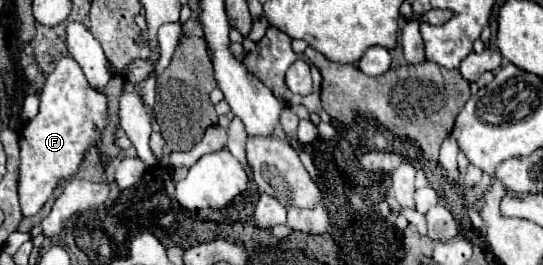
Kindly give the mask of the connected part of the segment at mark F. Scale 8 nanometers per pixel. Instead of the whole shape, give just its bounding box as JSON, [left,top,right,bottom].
[18,58,106,216]

